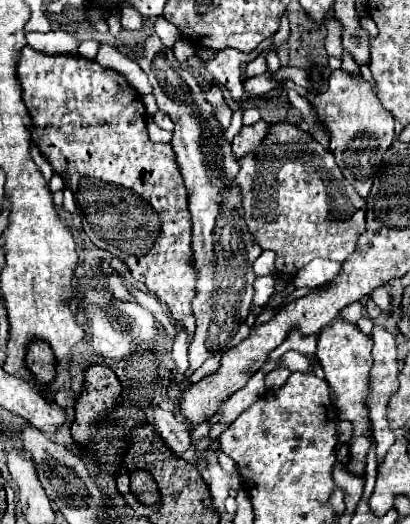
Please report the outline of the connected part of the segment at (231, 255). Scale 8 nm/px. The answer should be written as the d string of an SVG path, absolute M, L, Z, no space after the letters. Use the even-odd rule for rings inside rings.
M156 33L146 37L144 53L138 65L150 79L158 109L168 113L176 125L172 149L176 151L176 161L190 199L192 265L198 279L196 297L192 301L196 335L190 343L188 377L218 351L216 347L224 347L224 351L228 351L248 337L250 327L246 325L246 317L250 313L252 283L256 279L252 263L258 259L262 249L252 245L248 227L244 225L244 211L240 209L240 193L232 181L238 161L232 155L230 145L224 141L224 133L206 101L206 93L200 89L194 75L176 61L174 53L162 45Z

